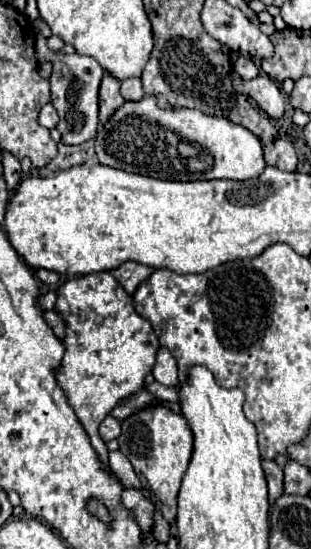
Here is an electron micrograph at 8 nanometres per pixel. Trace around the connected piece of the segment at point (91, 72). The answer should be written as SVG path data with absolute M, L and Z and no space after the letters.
M42 34L36 36L34 54L40 64L42 62L52 64L52 78L50 78L52 104L60 116L60 122L56 128L62 136L62 144L74 146L74 144L84 144L86 140L92 140L96 136L96 128L98 128L98 88L100 88L100 80L102 80L102 72L104 72L100 68L100 64L90 56L80 56L80 54L66 56L62 52L50 50L46 44L46 38Z

